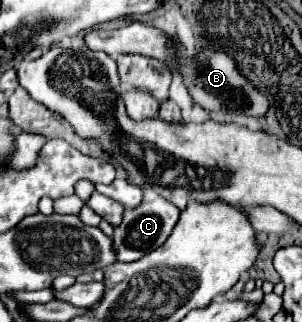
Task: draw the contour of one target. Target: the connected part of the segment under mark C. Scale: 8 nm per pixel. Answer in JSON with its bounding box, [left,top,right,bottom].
[113,198,181,262]

